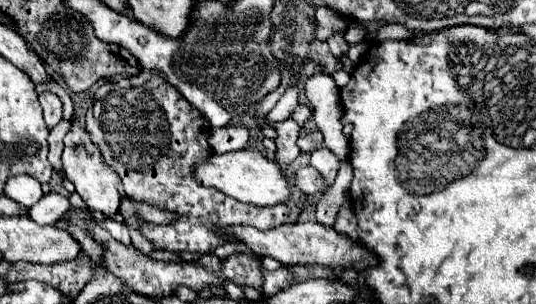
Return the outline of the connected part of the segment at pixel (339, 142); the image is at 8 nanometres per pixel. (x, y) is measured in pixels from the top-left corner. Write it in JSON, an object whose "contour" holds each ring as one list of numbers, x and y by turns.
{"contour":[[312,75,306,81,306,97,316,111,316,123,324,131,326,147,342,161,350,159,350,139,342,133,342,101,340,87,330,75]]}

